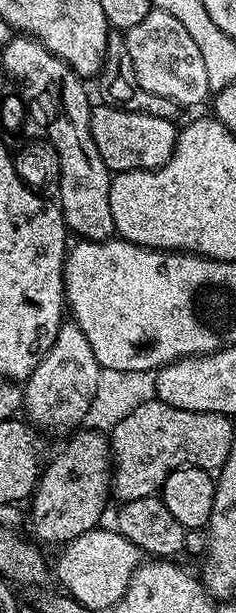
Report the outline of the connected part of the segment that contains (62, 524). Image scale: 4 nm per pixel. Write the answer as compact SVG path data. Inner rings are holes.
M78 429L72 435L74 438L54 456L53 463L40 471L37 489L31 495L32 537L38 543L64 544L83 532L98 529L100 522L97 521L105 505L111 502L113 452L110 439L97 430L85 429Z

